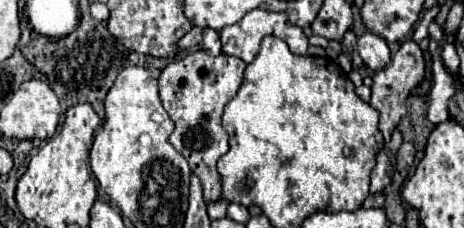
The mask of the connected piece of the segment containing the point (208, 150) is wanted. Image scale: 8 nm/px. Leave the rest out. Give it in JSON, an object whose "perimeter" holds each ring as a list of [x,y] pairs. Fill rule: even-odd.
{"perimeter":[[[205,50],[193,52],[183,60],[171,62],[159,76],[159,96],[161,104],[167,110],[169,118],[175,122],[175,130],[169,136],[169,142],[175,146],[177,152],[185,156],[191,166],[191,172],[203,184],[203,198],[205,202],[221,200],[221,176],[217,172],[217,160],[229,150],[227,134],[221,126],[221,114],[227,102],[237,94],[245,62],[231,56],[209,56]]]}

